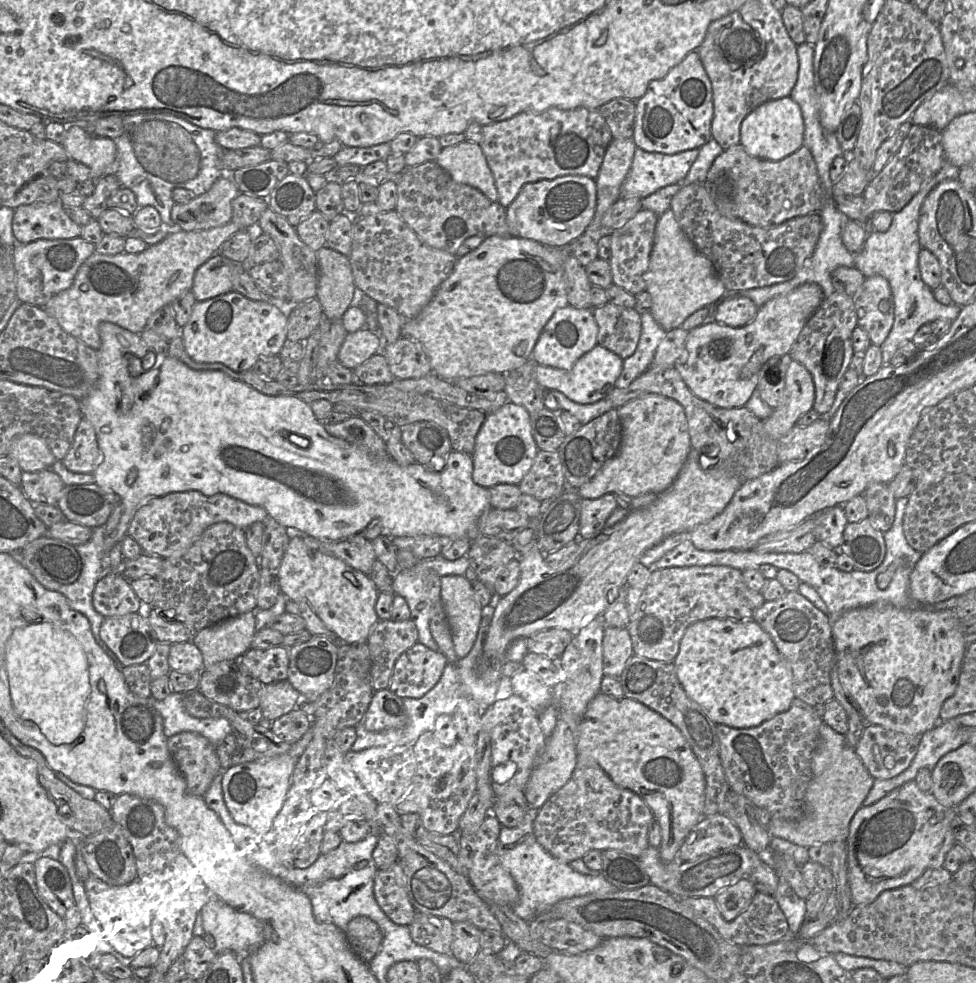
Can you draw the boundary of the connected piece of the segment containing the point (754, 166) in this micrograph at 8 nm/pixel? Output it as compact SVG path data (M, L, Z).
M740 143L731 146L714 160L704 186L723 216L761 228L775 227L798 216L819 213L824 199L816 163L804 146L779 161L752 157Z

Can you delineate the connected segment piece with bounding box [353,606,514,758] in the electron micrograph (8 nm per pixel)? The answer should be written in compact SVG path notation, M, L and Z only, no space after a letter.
M493 607L483 609L483 617L478 631L476 642L469 654L457 661L455 664L448 664L443 672L439 683L420 700L404 699L404 705L409 714L410 723L404 730L395 730L390 733L373 733L367 731L363 725L356 727L356 742L353 750L356 752L354 758L376 758L388 754L398 746L414 747L420 736L426 732L434 732L435 723L441 715L454 715L459 703L463 700L473 700L480 708L480 718L482 712L499 700L504 700L513 694L511 678L501 677L497 683L484 687L481 678L474 677L472 668L482 662L482 650L485 639L483 639L485 627L488 626L490 618L493 616Z

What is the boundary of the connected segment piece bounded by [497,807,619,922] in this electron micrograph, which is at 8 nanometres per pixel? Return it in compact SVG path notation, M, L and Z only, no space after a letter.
M529 807L517 827L500 826L497 834L500 861L518 886L519 900L511 908L519 918L530 922L540 914L547 912L555 903L566 898L619 891L600 872L593 875L578 873L569 864L558 861L545 851L536 841L533 832L537 812L538 809Z

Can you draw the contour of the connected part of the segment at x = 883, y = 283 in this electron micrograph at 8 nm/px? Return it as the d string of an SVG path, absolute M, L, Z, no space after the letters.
M880 275L866 277L853 301L858 326L867 332L873 345L881 346L894 323L894 301L889 282Z

